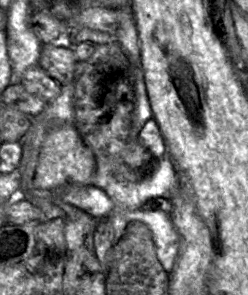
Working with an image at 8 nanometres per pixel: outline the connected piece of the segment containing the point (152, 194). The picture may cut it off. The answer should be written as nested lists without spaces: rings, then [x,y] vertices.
[[[167,152],[161,158],[156,159],[158,159],[155,160],[156,170],[150,172],[145,178],[137,182],[118,181],[112,175],[111,169],[100,169],[96,165],[96,172],[91,177],[90,184],[103,189],[114,203],[114,210],[110,213],[113,246],[119,242],[126,226],[131,222],[125,216],[126,213],[142,208],[148,200],[153,198],[164,197],[171,199],[178,189],[178,171],[169,153]]]

